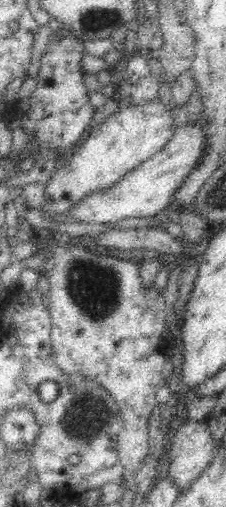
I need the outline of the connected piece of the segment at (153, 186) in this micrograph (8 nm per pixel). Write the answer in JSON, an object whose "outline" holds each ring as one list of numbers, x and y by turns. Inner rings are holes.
{"outline":[[199,120,193,126,183,121,174,134,172,140,161,151,141,161,109,186,87,193,79,199,67,209,70,219,76,223,114,225,122,219,154,215,160,209,168,207,172,192,183,182,190,168,193,168,198,160,202,160,202,153,208,145]]}

